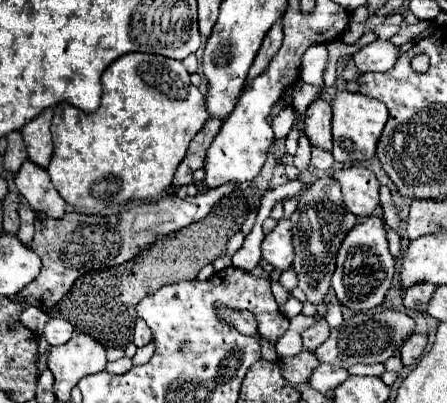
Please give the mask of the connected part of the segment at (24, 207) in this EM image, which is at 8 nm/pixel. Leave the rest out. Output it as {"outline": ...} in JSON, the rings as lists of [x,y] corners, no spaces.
{"outline":[[[20,203],[20,231],[18,231],[18,239],[22,243],[32,243],[34,237],[34,211],[32,207],[28,207],[28,203]]]}

